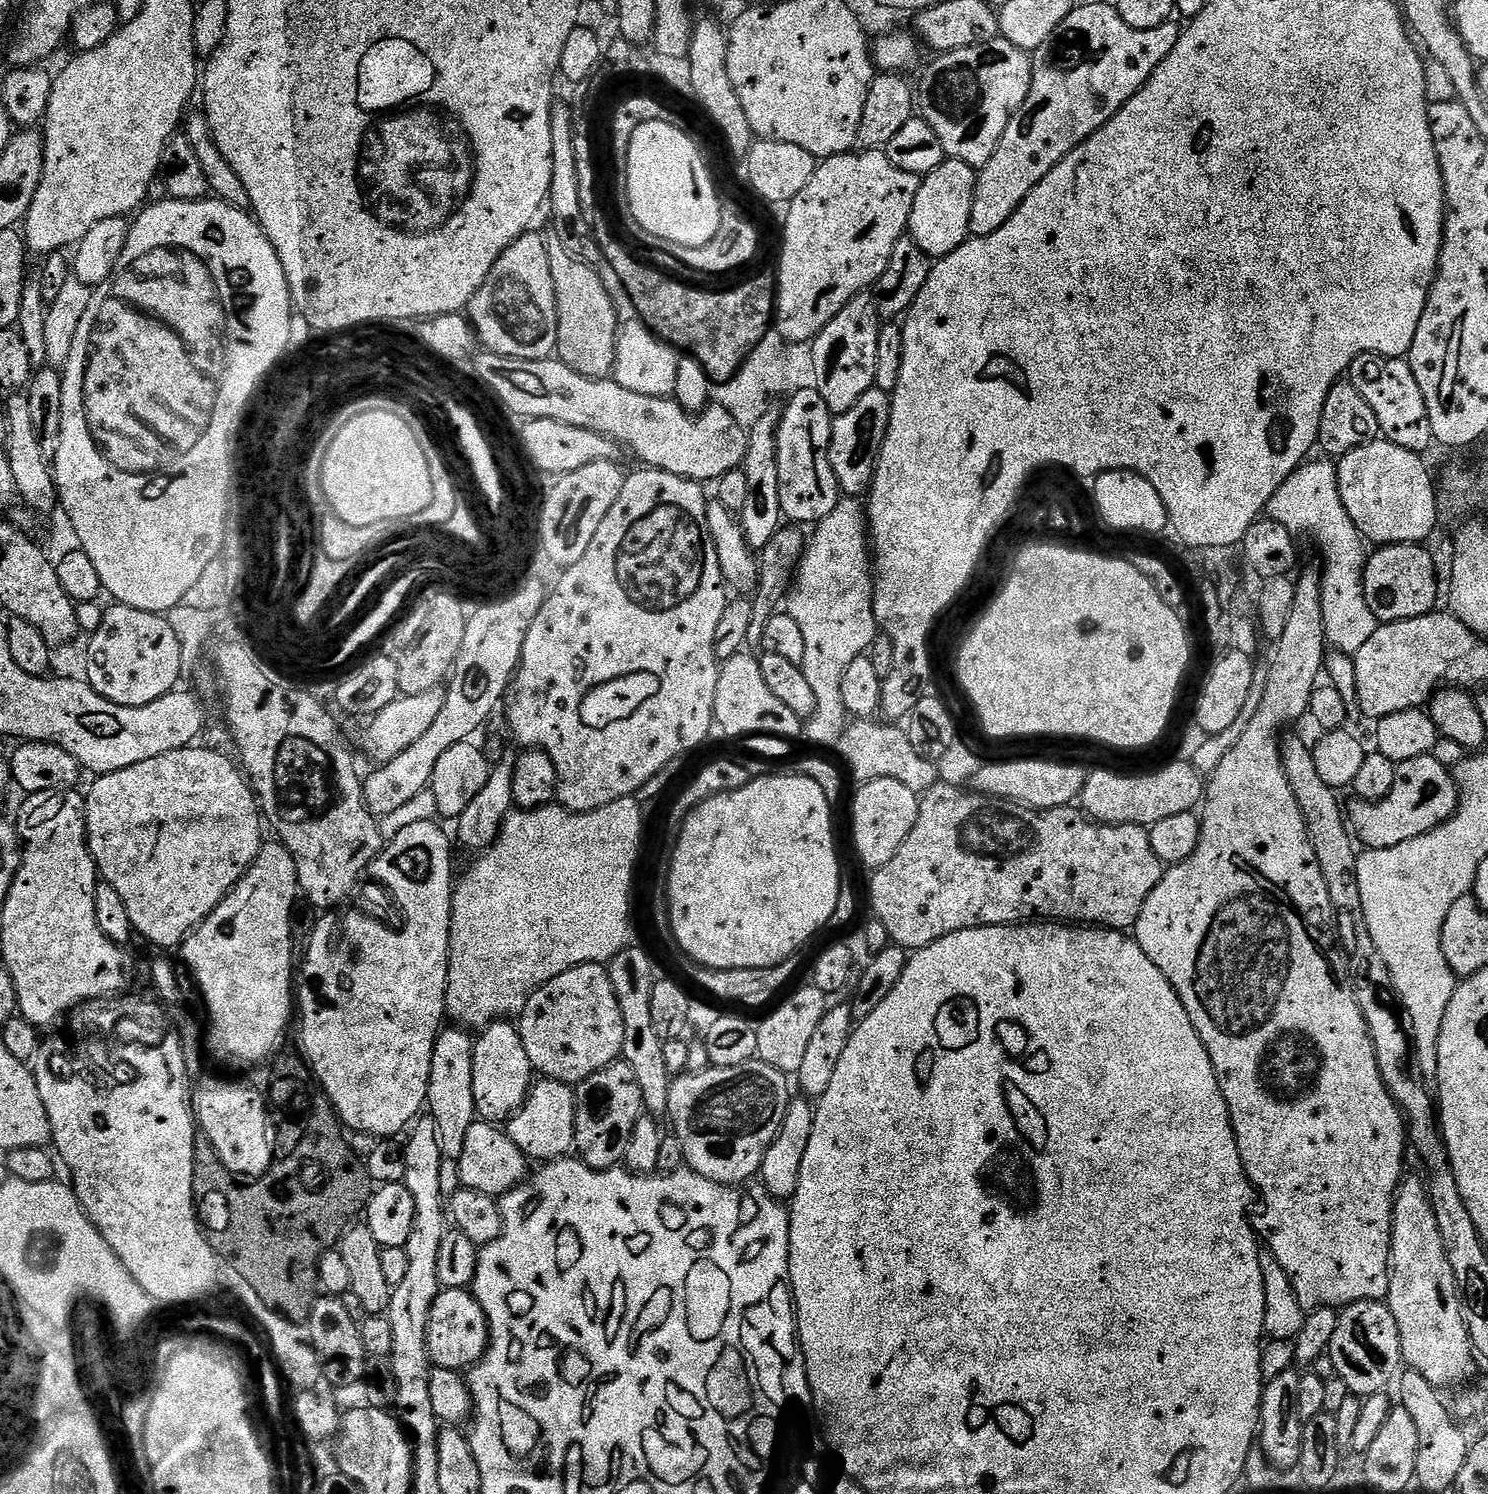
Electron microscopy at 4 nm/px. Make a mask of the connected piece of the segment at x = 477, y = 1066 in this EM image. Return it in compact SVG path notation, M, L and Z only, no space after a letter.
M507 1019L496 1020L483 1029L481 1036L474 1040L474 1102L479 1119L489 1122L507 1122L528 1097L528 1091L534 1083L534 1069L530 1062L530 1054L526 1054L526 1046L520 1037L520 1029Z

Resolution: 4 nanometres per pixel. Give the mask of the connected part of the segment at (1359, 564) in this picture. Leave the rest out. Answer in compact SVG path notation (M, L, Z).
M1309 459L1300 465L1278 486L1274 498L1270 498L1266 512L1269 517L1282 522L1287 528L1312 532L1320 543L1324 555L1322 563L1322 610L1324 611L1324 635L1333 649L1354 654L1374 634L1378 621L1364 593L1364 574L1368 567L1369 553L1364 552L1365 537L1352 520L1340 492L1338 468L1331 459Z

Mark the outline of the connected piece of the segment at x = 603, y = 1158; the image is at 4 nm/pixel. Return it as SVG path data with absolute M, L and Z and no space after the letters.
M615 1062L605 1068L602 1068L590 1074L590 1078L580 1081L574 1088L576 1094L576 1142L575 1151L585 1163L591 1165L592 1168L614 1168L623 1165L628 1159L628 1151L630 1150L630 1138L634 1138L634 1126L638 1126L641 1116L645 1115L644 1099L642 1098L642 1086L638 1084L638 1078L631 1065L628 1062Z

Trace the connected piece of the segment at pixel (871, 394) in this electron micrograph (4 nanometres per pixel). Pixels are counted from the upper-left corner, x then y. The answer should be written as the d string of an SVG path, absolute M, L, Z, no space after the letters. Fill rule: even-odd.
M881 388L866 390L850 410L839 413L832 422L830 438L830 464L840 483L841 493L848 498L860 498L871 489L872 480L876 477L876 463L882 450L882 442L890 426L892 397Z

